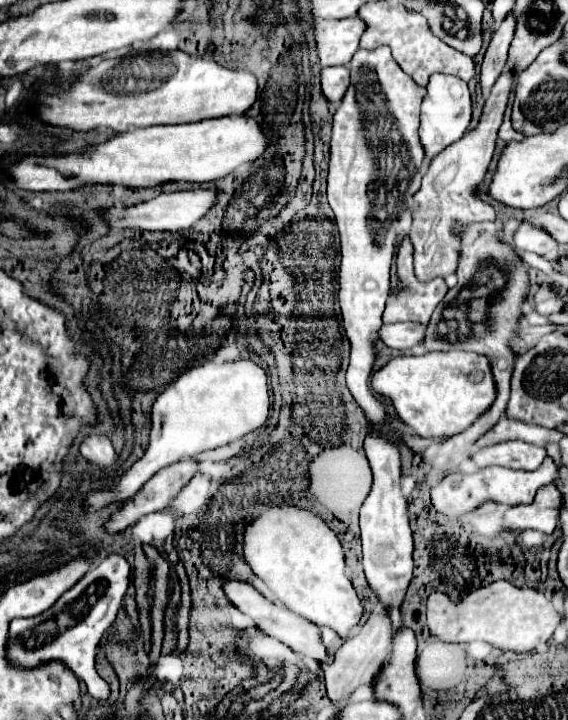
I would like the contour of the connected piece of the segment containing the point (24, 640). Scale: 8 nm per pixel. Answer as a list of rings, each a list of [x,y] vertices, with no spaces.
[[[107,555],[79,583],[43,615],[33,619],[15,619],[9,627],[9,659],[19,667],[37,667],[51,659],[61,659],[89,687],[95,699],[109,697],[109,685],[95,671],[95,651],[101,637],[117,619],[121,601],[129,585],[129,563],[121,555]]]

